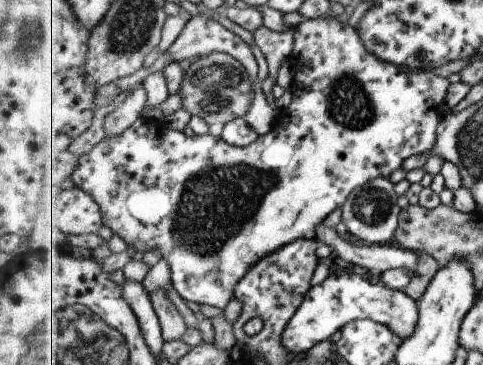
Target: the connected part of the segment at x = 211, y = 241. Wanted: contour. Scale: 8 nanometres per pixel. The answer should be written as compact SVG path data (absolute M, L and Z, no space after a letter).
M310 19L305 20L295 28L295 47L293 53L289 53L288 60L293 66L293 85L290 87L292 102L287 109L283 109L275 129L266 136L247 147L235 147L229 145L222 137L213 135L194 135L187 137L182 131L175 131L155 119L151 121L139 118L123 135L119 137L106 136L92 150L71 160L67 185L84 189L90 193L101 208L104 225L109 227L115 235L133 247L139 253L145 253L156 249L161 258L167 259L171 267L171 287L177 290L183 299L187 301L225 309L232 299L236 298L237 285L245 275L260 262L268 258L275 251L281 251L281 247L287 247L289 243L295 243L299 239L316 239L317 227L321 225L329 213L335 209L342 209L345 202L354 190L367 185L374 179L391 177L395 169L399 169L407 162L409 157L429 153L437 141L439 123L451 109L445 103L447 89L451 86L447 77L439 77L431 71L419 70L418 73L405 73L397 65L385 63L377 55L371 55L368 47L365 47L364 39L356 27L351 27L339 19Z

